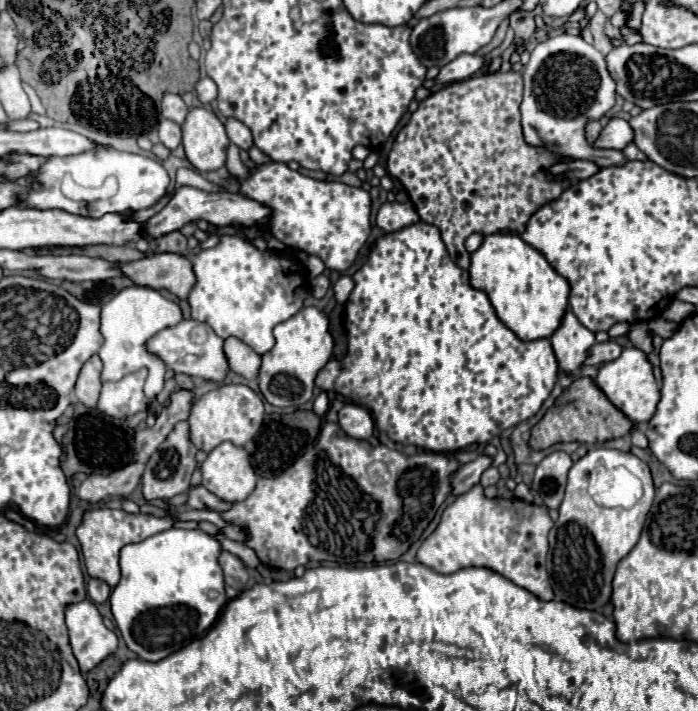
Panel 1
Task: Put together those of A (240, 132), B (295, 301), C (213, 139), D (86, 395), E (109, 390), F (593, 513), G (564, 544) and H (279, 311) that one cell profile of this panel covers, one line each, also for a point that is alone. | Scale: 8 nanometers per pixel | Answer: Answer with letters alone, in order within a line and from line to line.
A
B H
C
D
E
F G

